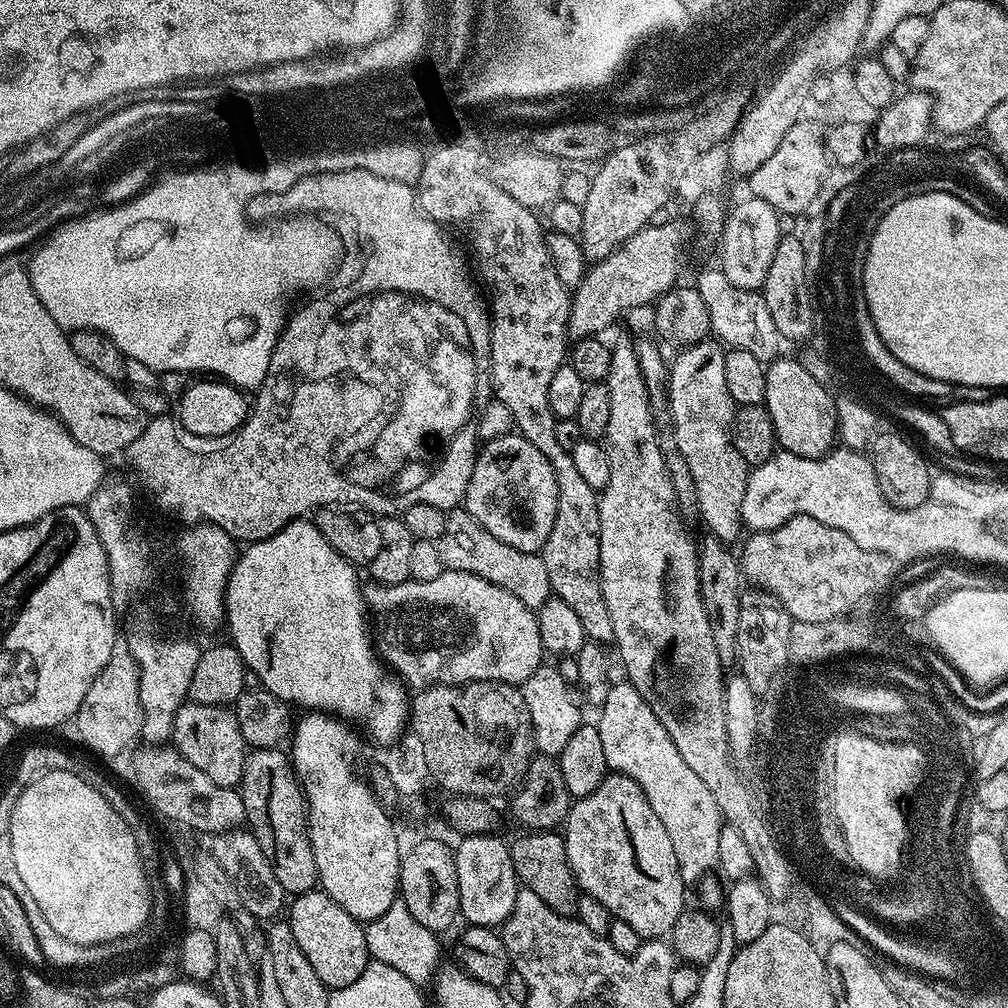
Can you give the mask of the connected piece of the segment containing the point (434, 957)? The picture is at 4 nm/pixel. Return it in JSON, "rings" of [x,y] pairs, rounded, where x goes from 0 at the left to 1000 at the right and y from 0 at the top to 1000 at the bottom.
{"rings":[[[393,892],[382,907],[366,914],[362,920],[362,927],[365,947],[369,952],[390,958],[391,962],[402,967],[416,980],[430,973],[436,961],[436,930],[431,925],[424,923],[417,915],[412,914],[407,903],[404,903],[401,893]]]}

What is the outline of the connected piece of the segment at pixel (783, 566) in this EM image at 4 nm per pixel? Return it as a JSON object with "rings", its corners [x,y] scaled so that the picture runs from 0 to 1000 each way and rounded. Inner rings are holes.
{"rings":[[[789,512],[763,528],[746,528],[744,534],[746,536],[737,537],[737,570],[746,571],[745,576],[759,585],[768,583],[777,595],[802,595],[802,607],[795,613],[796,617],[826,611],[826,608],[841,603],[845,596],[852,595],[853,591],[865,583],[873,582],[874,576],[879,577],[883,572],[884,560],[881,560],[882,552],[879,549],[855,546],[855,542],[851,542],[843,530],[835,530],[835,526],[827,526],[827,522],[812,518],[812,514]]]}

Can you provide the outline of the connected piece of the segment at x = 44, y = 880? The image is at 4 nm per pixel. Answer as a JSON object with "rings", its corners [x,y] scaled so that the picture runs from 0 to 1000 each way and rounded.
{"rings":[[[51,766],[38,772],[34,777],[27,778],[20,785],[19,792],[13,798],[13,804],[9,810],[8,825],[10,840],[14,843],[14,856],[18,859],[22,875],[26,875],[31,889],[38,894],[38,903],[47,906],[47,915],[50,915],[50,919],[54,919],[54,924],[62,931],[68,932],[69,935],[103,933],[103,929],[119,929],[119,925],[127,925],[127,921],[135,921],[135,917],[139,917],[139,913],[143,913],[143,879],[148,874],[148,870],[139,854],[137,839],[133,835],[133,827],[124,813],[115,807],[113,800],[109,800],[109,796],[105,796],[105,792],[101,792],[99,784],[86,773],[82,774],[79,768],[75,766]]]}

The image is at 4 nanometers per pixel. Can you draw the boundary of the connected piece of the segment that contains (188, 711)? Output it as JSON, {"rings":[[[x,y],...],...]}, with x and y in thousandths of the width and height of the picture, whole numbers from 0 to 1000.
{"rings":[[[183,697],[173,712],[170,737],[176,746],[192,756],[192,760],[196,760],[208,776],[216,776],[216,780],[234,782],[242,771],[244,739],[240,724],[236,724],[236,712],[229,701]]]}

